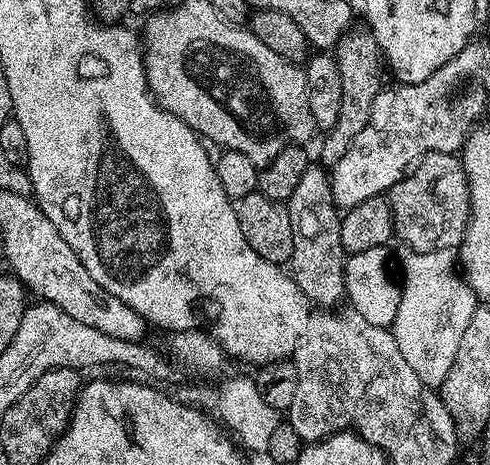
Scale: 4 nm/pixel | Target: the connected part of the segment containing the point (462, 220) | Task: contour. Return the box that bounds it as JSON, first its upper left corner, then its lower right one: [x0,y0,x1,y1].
[389,153,469,253]

